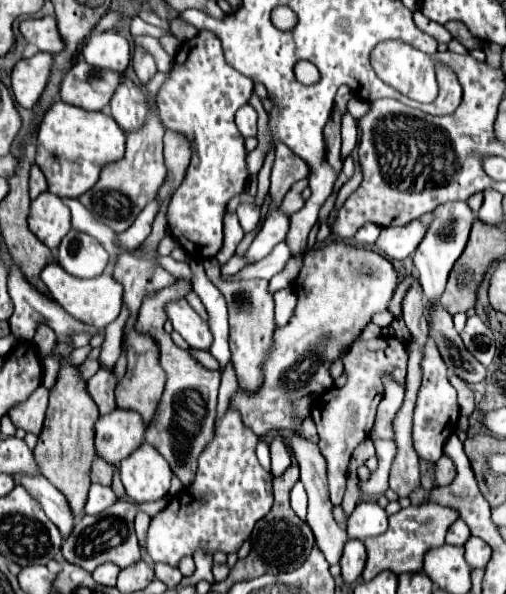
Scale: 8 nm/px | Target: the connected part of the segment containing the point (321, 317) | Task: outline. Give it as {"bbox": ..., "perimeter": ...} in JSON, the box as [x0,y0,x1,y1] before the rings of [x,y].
{"bbox":[229,243,397,437],"perimeter":[[[333,243],[323,249],[307,253],[307,257],[303,261],[303,269],[293,284],[297,295],[297,305],[289,323],[275,331],[273,347],[267,353],[267,359],[261,367],[261,371],[263,371],[261,387],[255,391],[237,387],[237,391],[233,393],[233,397],[229,401],[229,407],[241,413],[243,425],[259,437],[265,437],[273,429],[275,431],[295,429],[291,401],[295,401],[303,395],[309,395],[313,389],[323,393],[333,387],[333,379],[329,375],[331,361],[335,361],[339,357],[339,351],[363,331],[363,327],[369,323],[373,313],[387,309],[387,303],[397,287],[397,273],[393,269],[393,265],[375,251],[351,247],[345,243]]]}

